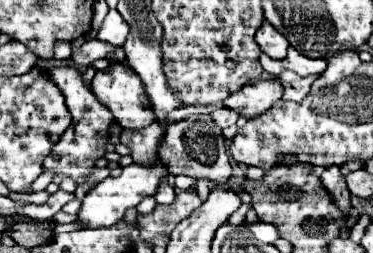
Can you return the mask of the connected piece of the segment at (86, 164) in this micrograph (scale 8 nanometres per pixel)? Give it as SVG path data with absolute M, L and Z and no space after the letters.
M56 66L56 68L46 68L46 76L58 84L60 92L66 98L66 106L72 112L72 124L70 128L62 134L62 140L52 148L48 162L42 164L42 170L56 172L70 176L78 186L82 186L92 172L98 168L96 162L106 156L106 144L110 140L110 126L114 124L112 112L98 102L98 98L92 94L92 90L86 86L82 72L76 66Z

